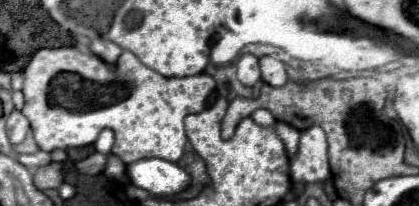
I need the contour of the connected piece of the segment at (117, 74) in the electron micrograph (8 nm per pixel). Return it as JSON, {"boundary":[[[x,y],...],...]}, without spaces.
{"boundary":[[[75,47],[39,49],[25,69],[23,115],[29,119],[35,143],[41,151],[93,145],[103,127],[115,131],[117,157],[131,165],[137,159],[159,157],[177,163],[185,151],[183,119],[205,109],[215,79],[207,73],[191,77],[163,77],[145,67],[133,53],[123,51],[113,71],[95,55],[83,55]]]}

